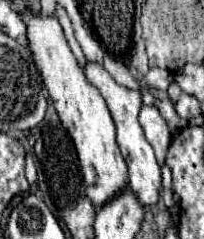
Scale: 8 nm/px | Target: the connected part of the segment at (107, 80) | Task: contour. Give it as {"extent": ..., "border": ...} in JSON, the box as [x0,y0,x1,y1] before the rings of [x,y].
{"extent":[85,64,161,208],"border":[[[87,64],[85,68],[85,76],[87,80],[101,92],[103,100],[107,102],[107,108],[113,116],[113,122],[117,126],[117,144],[121,148],[121,154],[125,156],[127,160],[127,166],[129,166],[129,186],[131,190],[135,192],[137,200],[145,206],[145,208],[151,208],[159,202],[159,188],[161,188],[161,168],[155,160],[155,154],[153,154],[153,148],[151,144],[147,142],[145,134],[143,134],[143,128],[139,124],[139,110],[141,110],[141,94],[135,92],[135,90],[129,90],[129,88],[123,88],[119,86],[111,76],[109,72],[99,66],[99,64]]]}

